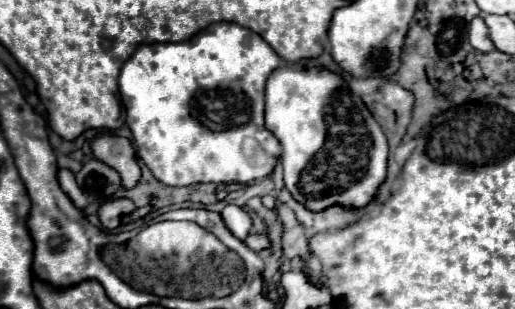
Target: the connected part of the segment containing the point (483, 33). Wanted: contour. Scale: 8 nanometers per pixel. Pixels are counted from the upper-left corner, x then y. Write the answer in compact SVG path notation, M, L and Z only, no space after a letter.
M475 16L471 20L471 26L469 26L469 40L471 40L471 46L479 52L491 52L495 46L489 38L489 28L487 24L483 22L481 16Z

